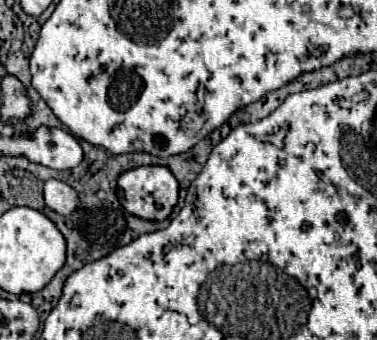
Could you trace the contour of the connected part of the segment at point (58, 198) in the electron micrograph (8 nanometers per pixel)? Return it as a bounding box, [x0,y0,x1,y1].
[44,178,78,216]

